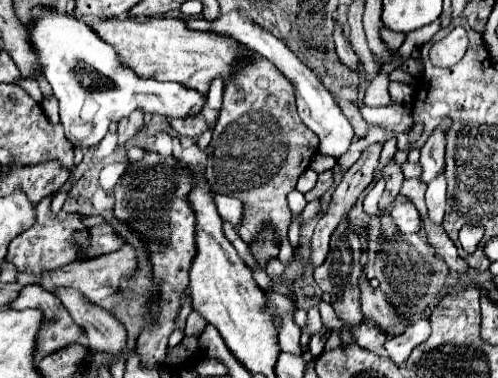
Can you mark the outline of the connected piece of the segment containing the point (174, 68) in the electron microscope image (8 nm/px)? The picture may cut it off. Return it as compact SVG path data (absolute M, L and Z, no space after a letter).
M118 16L104 20L100 24L90 24L90 28L120 56L122 66L130 66L140 78L154 80L174 80L182 86L194 88L200 94L206 94L210 82L220 76L230 78L234 64L244 58L240 44L218 32L194 32L186 28L186 22L180 18L128 18Z

